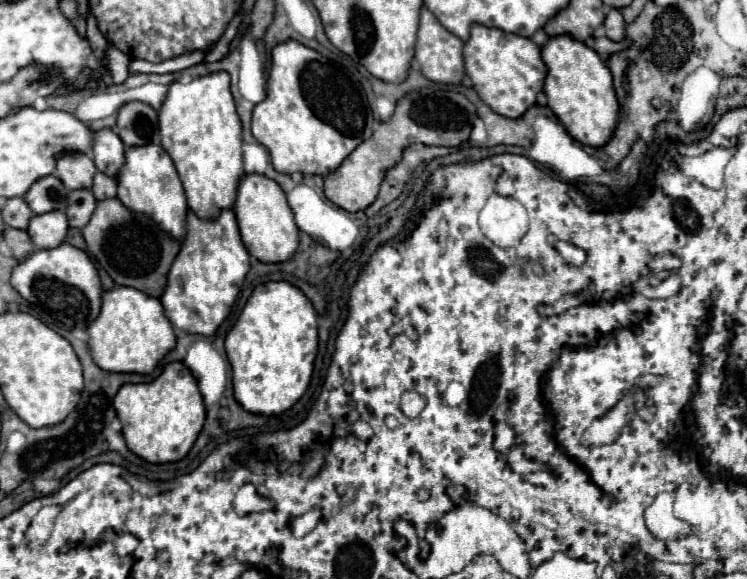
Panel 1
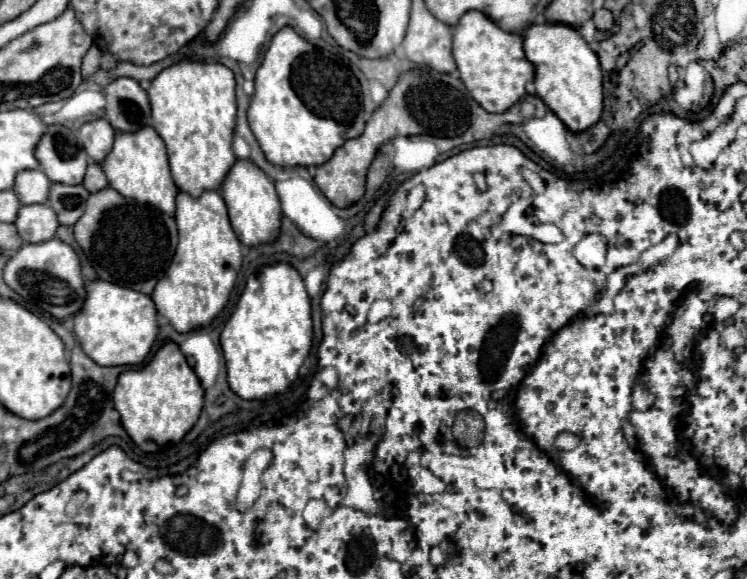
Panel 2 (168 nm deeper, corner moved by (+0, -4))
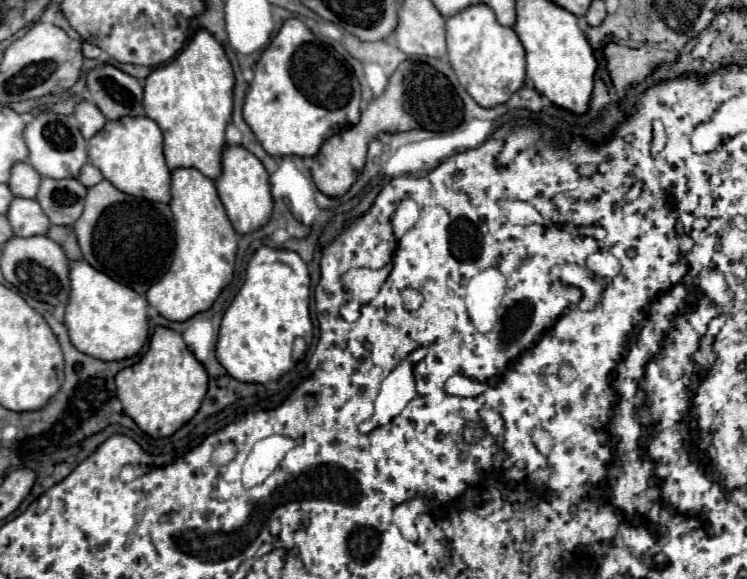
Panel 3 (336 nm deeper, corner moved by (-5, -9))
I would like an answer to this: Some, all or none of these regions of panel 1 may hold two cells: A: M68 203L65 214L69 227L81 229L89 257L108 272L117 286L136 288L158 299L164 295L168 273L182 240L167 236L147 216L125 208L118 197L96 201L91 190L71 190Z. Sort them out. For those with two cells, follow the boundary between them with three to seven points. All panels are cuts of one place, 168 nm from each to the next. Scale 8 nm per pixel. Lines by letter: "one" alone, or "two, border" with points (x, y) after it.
A: two, border (97, 201), (91, 217), (81, 229)

